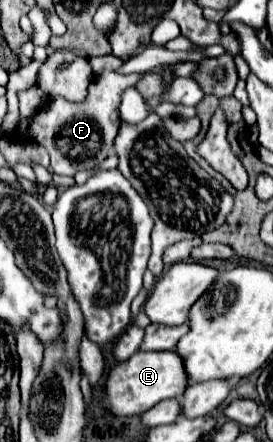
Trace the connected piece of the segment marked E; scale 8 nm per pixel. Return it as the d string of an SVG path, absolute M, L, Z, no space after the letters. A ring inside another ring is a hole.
M138 351L110 371L104 391L104 407L114 415L142 415L164 399L180 399L186 385L188 377L184 377L184 361L176 357L176 351Z

